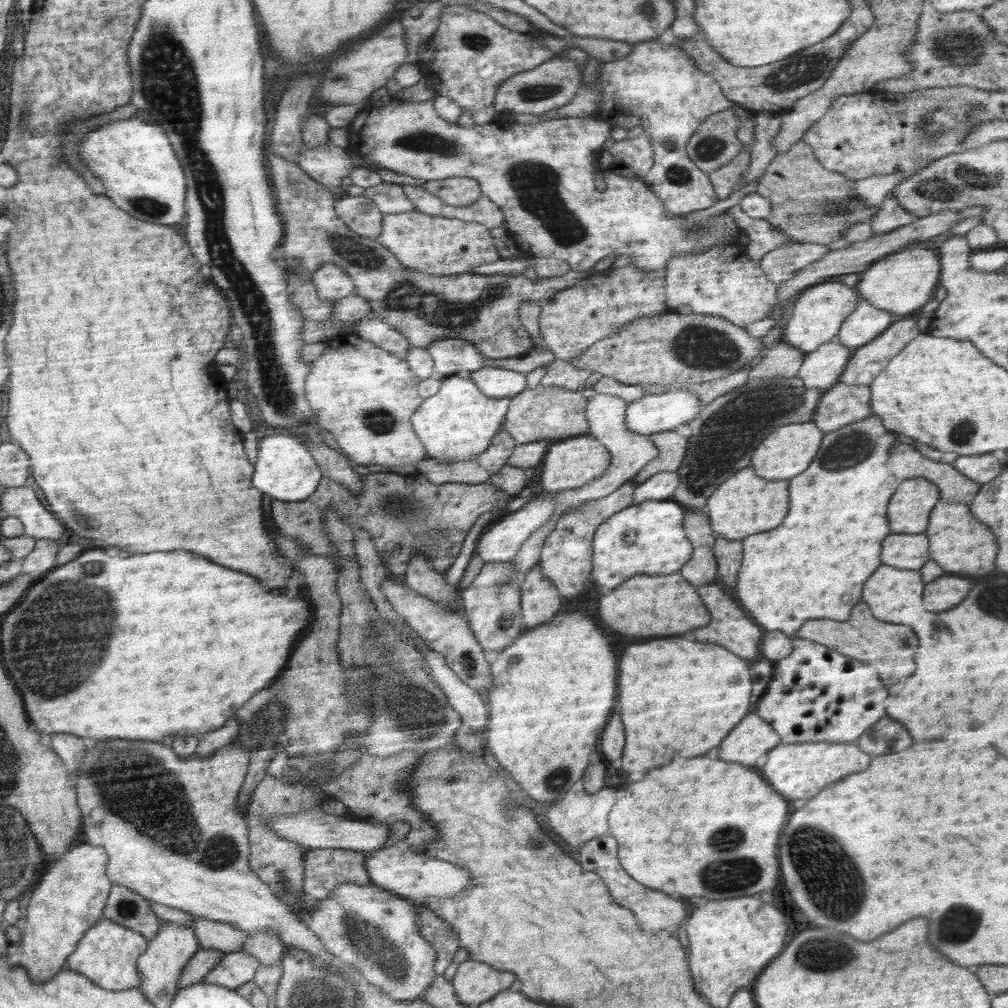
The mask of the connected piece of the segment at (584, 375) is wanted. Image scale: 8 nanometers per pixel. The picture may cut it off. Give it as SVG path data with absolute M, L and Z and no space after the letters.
M555 359L547 365L547 371L541 376L541 384L581 391L591 374L590 370L579 369L564 360Z

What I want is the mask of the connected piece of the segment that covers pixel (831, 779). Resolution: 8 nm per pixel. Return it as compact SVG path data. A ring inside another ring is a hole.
M792 742L790 744L781 743L767 752L768 760L766 764L760 768L761 774L765 776L769 784L774 786L776 792L780 792L783 797L788 800L810 800L816 796L823 788L829 784L842 780L845 776L850 776L858 772L862 772L868 768L873 757L866 754L856 742L848 743L828 743L828 742L813 742L813 743L798 743Z

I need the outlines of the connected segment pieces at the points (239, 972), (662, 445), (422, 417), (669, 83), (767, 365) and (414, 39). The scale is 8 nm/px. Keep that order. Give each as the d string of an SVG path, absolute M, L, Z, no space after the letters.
M240 951L226 953L221 961L204 978L208 984L219 984L230 989L237 989L245 982L252 981L260 967L257 958Z
M678 432L655 433L649 437L659 448L659 456L632 479L635 488L659 472L678 471L680 464L684 464L684 456L687 455L688 437L678 434Z
M468 373L446 377L434 396L424 399L424 408L412 416L416 437L427 449L427 459L440 462L467 461L482 455L491 446L492 439L503 428L504 420L511 409L511 397L492 398L480 393L478 385Z
M652 40L635 44L630 54L622 60L602 63L599 77L595 82L590 83L593 84L591 86L593 89L601 92L597 118L606 121L612 127L631 129L634 126L642 126L644 130L642 135L651 136L655 152L654 166L643 176L642 180L651 192L663 201L668 212L685 215L694 210L710 208L718 202L719 196L715 192L715 186L712 185L710 177L695 164L695 161L688 158L686 151L690 137L704 119L720 111L735 108L736 102L726 96L715 77L697 68L695 61L684 54L680 47Z
M780 340L752 366L747 381L754 378L792 378L799 371L805 355L802 350Z
M432 1L421 12L420 16L416 18L408 16L406 18L405 41L408 44L408 63L418 59L419 44L434 34L443 10L451 5L448 1Z

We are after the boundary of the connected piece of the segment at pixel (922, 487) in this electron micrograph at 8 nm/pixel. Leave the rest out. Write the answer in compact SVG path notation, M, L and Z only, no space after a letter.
M925 478L901 481L887 506L890 533L925 533L930 511L941 500L939 488Z

